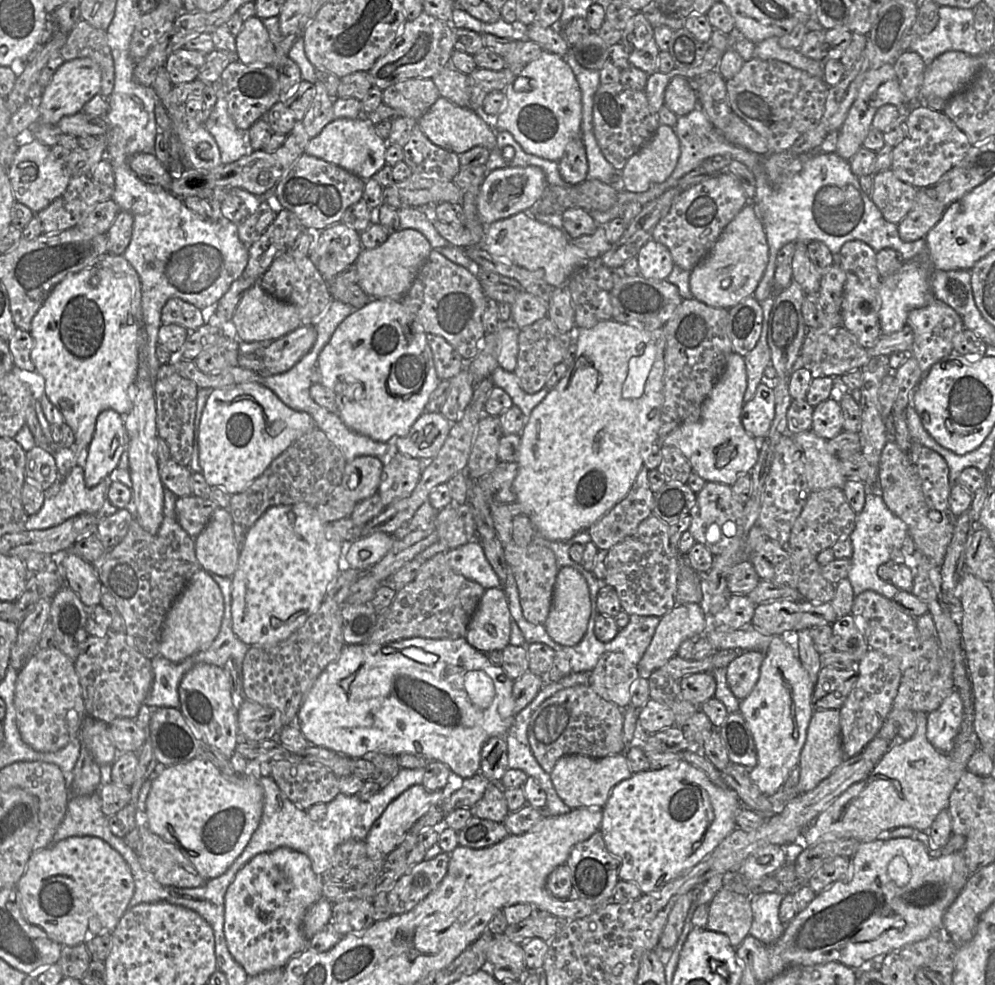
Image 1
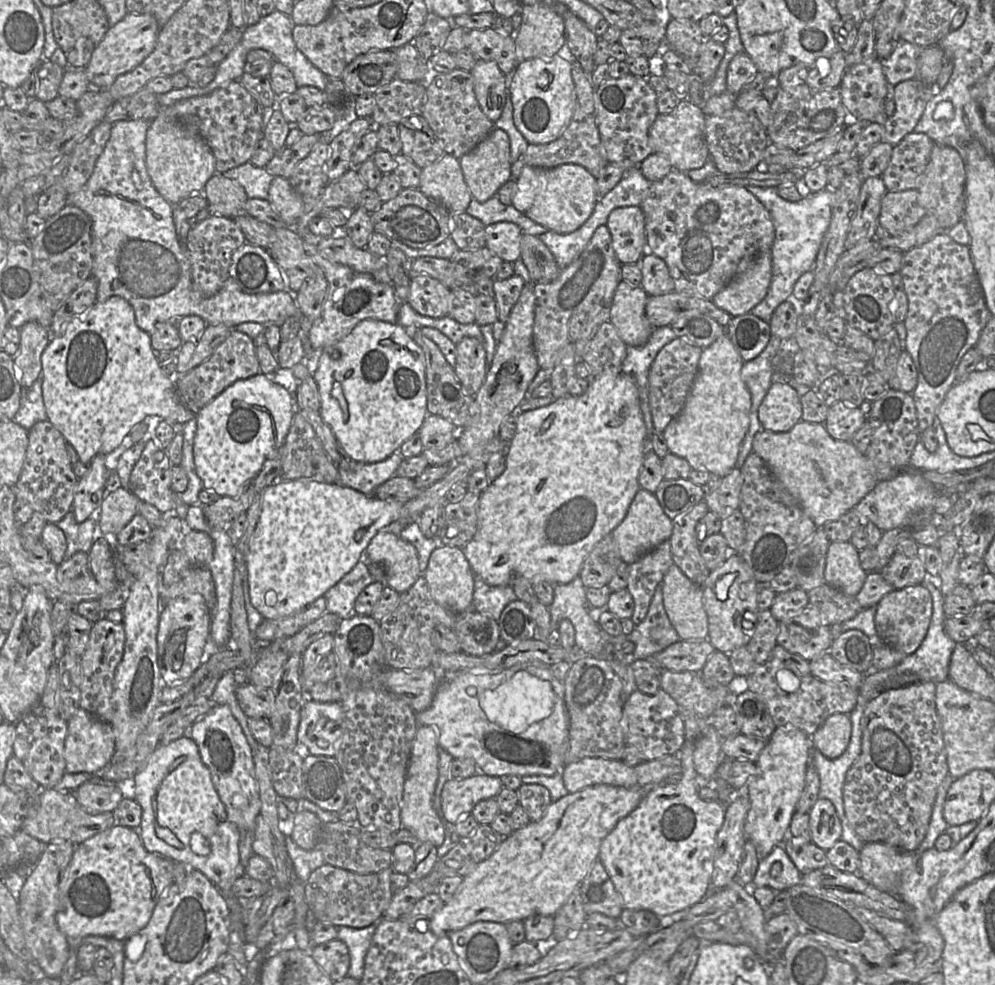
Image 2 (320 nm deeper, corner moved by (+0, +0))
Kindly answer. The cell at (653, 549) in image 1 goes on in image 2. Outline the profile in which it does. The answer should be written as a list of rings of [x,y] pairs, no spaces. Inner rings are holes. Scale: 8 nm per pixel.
[[[666,540],[628,565],[626,589],[634,601],[631,621],[638,625],[646,617],[655,590],[673,564],[670,541]]]

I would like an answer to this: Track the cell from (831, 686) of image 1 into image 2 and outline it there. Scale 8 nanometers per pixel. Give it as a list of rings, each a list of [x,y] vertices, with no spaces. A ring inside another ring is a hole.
[[[913,683],[887,689],[865,706],[861,753],[848,770],[843,787],[846,816],[864,843],[881,842],[898,849],[916,851],[927,834],[938,788],[949,773],[935,694],[936,683]]]

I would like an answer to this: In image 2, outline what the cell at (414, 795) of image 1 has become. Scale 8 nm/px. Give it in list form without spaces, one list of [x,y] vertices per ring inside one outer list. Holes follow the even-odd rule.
[[[479,770],[467,778],[452,778],[442,789],[442,815],[447,821],[456,823],[465,815],[471,815],[479,801],[495,798],[502,788],[500,777],[487,775]]]

